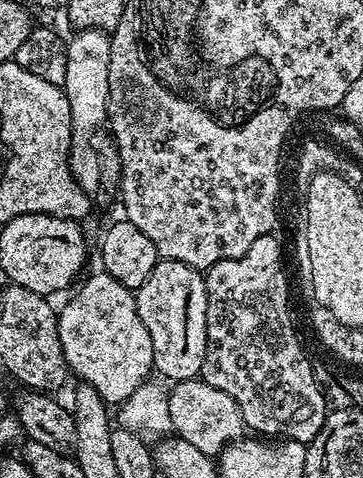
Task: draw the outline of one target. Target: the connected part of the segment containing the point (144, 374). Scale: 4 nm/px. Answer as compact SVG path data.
M103 272L86 278L79 283L80 291L59 307L58 340L69 371L75 377L77 374L83 385L92 386L104 402L119 404L149 381L154 370L154 344L150 344L150 332L146 332L142 316L138 316L133 291Z

